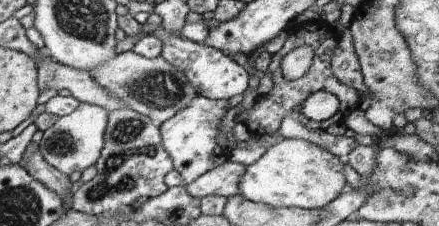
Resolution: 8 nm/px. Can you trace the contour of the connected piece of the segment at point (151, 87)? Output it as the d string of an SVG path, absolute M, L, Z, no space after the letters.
M132 51L125 52L95 67L90 76L95 85L107 91L109 97L121 101L127 110L147 116L155 127L173 117L177 111L189 105L193 97L198 96L195 87L185 77L185 73L175 69L163 56L147 59Z

